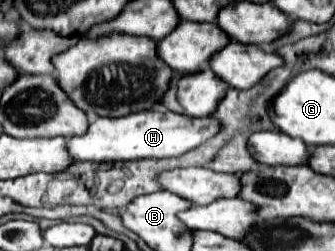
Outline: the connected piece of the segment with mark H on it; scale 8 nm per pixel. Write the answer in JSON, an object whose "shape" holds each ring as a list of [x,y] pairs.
{"shape":[[[141,111],[119,119],[99,117],[81,137],[71,137],[67,147],[75,161],[131,161],[131,159],[169,159],[197,149],[215,133],[221,123],[215,117],[183,117],[173,111]]]}

